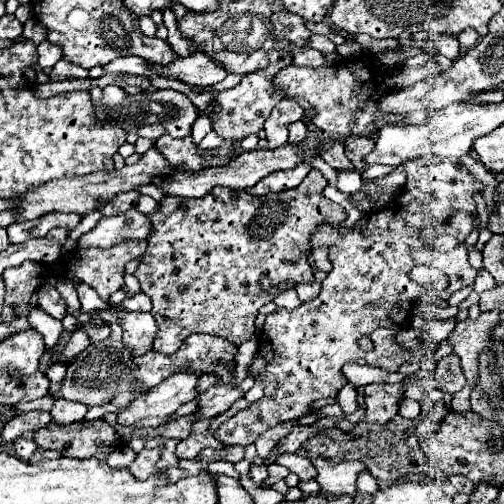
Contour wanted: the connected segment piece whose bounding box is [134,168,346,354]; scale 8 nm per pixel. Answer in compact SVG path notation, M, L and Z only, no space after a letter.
M312 168L298 188L278 194L250 196L242 190L216 186L202 198L162 198L158 212L150 214L154 232L148 236L148 248L142 258L138 258L134 272L142 292L152 300L152 316L158 322L154 350L174 354L182 342L196 332L218 336L240 346L254 336L254 320L264 304L298 284L312 282L314 270L306 260L310 234L320 220L344 220L346 216L342 206L324 198L322 190L326 184L322 172Z

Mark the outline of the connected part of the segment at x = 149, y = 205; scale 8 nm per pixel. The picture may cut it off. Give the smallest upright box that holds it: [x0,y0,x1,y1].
[136,196,158,214]

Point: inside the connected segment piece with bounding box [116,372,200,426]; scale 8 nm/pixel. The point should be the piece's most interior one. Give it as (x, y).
(164, 399)

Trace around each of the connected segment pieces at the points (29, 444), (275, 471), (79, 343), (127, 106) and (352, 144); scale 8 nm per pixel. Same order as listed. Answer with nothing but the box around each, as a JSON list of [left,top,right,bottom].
[[14,432,36,460],[266,464,290,484],[60,328,90,364],[94,86,198,140],[346,136,374,166]]

